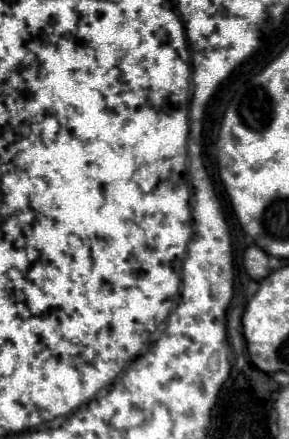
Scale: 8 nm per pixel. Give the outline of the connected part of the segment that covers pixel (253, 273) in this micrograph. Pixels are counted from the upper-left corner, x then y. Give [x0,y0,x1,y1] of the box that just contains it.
[244,245,270,281]

